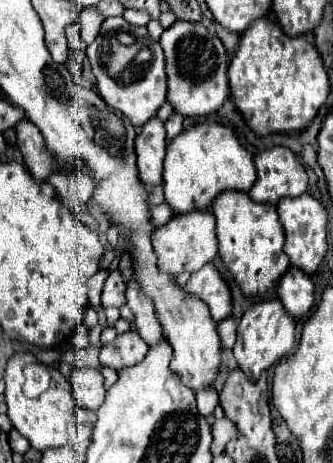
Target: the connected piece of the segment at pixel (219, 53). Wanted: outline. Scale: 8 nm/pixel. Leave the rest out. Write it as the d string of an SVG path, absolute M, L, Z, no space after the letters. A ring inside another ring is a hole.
M178 19L162 33L160 45L166 55L166 73L168 73L166 99L174 107L174 111L182 113L184 117L200 117L218 111L226 101L226 97L230 95L226 75L230 59L226 55L222 41L210 35L202 23Z

